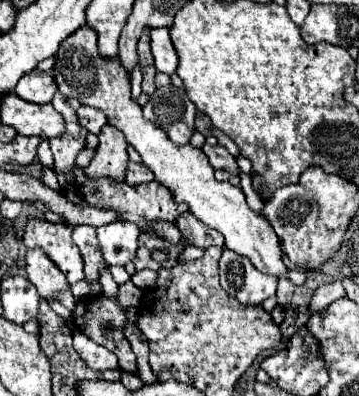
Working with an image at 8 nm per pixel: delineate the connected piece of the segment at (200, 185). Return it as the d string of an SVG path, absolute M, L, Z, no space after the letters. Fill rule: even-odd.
M84 25L82 29L76 29L66 41L62 41L62 45L56 53L54 81L66 99L78 99L80 105L88 105L88 107L94 107L94 109L100 109L102 113L106 113L108 125L114 125L116 129L120 129L124 133L126 141L140 153L142 163L154 173L154 179L158 183L166 185L178 203L188 203L190 211L200 219L198 221L190 211L178 215L176 227L182 233L180 243L168 243L168 241L156 239L156 235L142 233L140 247L138 247L138 253L134 259L134 265L138 271L142 271L142 269L158 271L158 267L172 269L174 265L180 263L178 261L180 253L188 245L192 245L192 247L210 247L210 245L222 247L224 239L226 239L224 247L248 257L254 263L254 267L258 267L262 273L270 273L276 277L286 275L286 265L282 263L278 235L274 233L272 225L248 207L246 197L244 197L240 187L234 187L228 181L220 183L214 179L212 167L210 167L206 155L202 153L202 149L196 149L192 145L178 145L176 147L166 137L166 133L162 129L158 129L154 123L144 119L142 107L130 95L128 71L122 67L122 61L118 61L118 57L102 57L98 53L98 35L94 33L94 29L88 29ZM160 247L166 249L170 255L170 259L162 265L150 257L150 253L154 249L160 249Z

